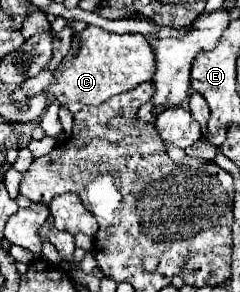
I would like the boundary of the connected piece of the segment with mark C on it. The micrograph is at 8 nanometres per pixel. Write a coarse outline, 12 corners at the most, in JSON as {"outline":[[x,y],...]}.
{"outline":[[98,26],[48,86],[70,114],[152,80],[142,34]]}

